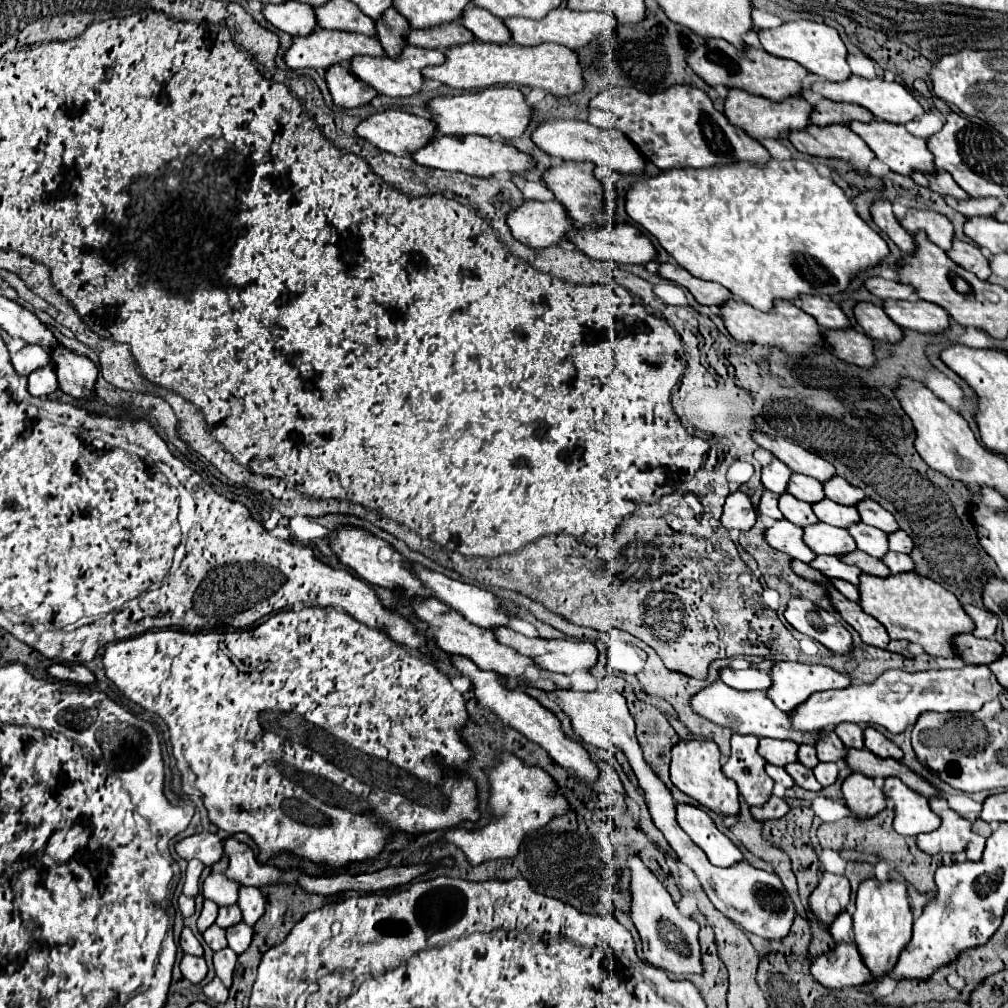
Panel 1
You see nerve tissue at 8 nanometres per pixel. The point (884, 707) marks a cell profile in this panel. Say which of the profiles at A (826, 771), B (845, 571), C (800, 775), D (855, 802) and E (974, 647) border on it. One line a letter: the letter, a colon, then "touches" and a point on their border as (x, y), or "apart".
A: apart
B: apart
C: apart
D: apart
E: touches (976, 664)

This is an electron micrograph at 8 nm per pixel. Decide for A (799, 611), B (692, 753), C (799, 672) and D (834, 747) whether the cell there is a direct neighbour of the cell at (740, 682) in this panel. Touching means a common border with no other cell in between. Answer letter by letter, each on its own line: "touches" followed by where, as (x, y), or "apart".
A: apart
B: apart
C: touches (771, 682)
D: apart

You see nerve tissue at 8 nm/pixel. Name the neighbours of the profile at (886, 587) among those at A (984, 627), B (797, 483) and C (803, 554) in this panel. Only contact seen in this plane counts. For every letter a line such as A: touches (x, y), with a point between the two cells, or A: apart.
A: touches (970, 617)
B: apart
C: apart

